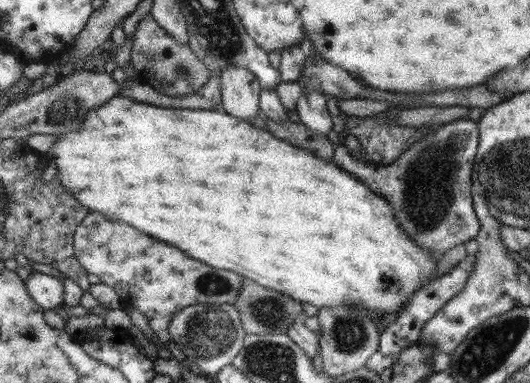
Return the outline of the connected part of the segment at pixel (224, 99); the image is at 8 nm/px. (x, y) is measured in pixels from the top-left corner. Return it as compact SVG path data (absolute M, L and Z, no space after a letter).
M232 67L219 71L221 110L250 123L258 114L260 83L248 70Z

